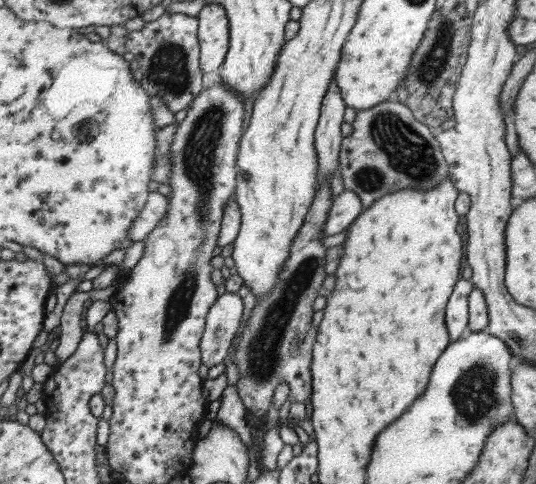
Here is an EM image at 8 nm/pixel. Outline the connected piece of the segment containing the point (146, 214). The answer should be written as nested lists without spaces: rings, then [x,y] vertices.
[[[150,192],[144,207],[130,226],[127,238],[130,241],[142,241],[166,215],[168,198],[160,192]]]

